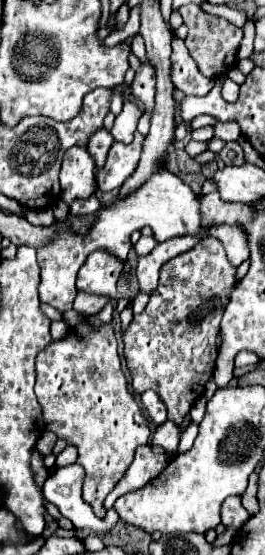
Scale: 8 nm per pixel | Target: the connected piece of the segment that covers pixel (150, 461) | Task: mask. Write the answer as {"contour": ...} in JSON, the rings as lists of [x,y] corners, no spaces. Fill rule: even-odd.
{"contour":[[[144,444],[136,450],[136,458],[134,464],[126,470],[126,474],[122,476],[122,480],[116,484],[116,488],[106,496],[104,507],[106,511],[110,510],[116,502],[116,498],[120,494],[126,494],[130,490],[138,490],[142,488],[146,482],[150,482],[152,478],[156,478],[168,464],[168,456],[156,456],[150,448],[150,444]]]}

